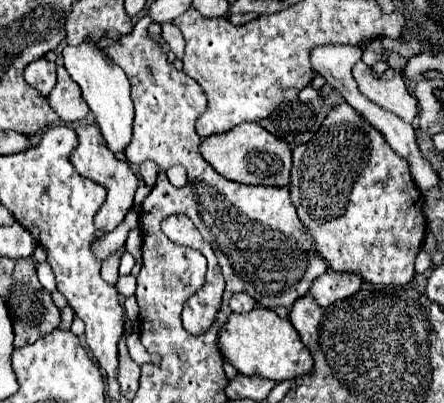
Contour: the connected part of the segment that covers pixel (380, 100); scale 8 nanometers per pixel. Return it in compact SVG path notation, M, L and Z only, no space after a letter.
M357 62L353 66L353 78L369 100L389 112L395 112L401 120L411 124L419 116L417 100L407 92L403 76L395 74L391 68L379 78L365 62Z

